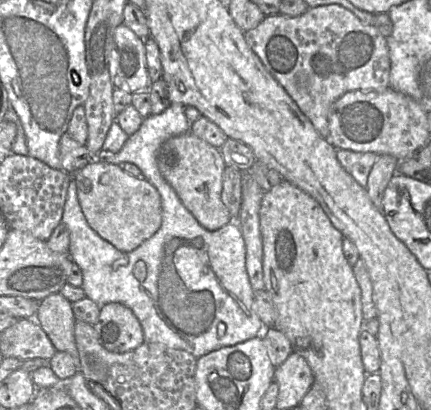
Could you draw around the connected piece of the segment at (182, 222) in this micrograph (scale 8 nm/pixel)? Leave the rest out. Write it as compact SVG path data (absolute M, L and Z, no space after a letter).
M171 103L162 113L144 118L140 128L130 135L123 148L116 153L116 163L133 163L142 171L142 177L158 190L162 203L162 224L159 230L131 252L123 252L101 238L88 224L80 207L77 185L72 178L64 205L61 223L69 232L68 255L82 271L81 288L87 298L100 307L119 302L130 308L143 329L148 343L163 344L172 349L184 350L196 359L218 350L259 337L265 326L254 311L254 290L246 269L246 246L242 231L236 221L231 221L216 231L205 229L183 205L175 190L162 176L157 162L160 147L168 139L190 131L191 124L185 107Z

